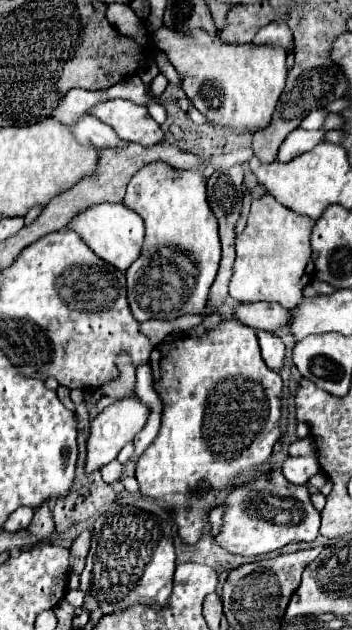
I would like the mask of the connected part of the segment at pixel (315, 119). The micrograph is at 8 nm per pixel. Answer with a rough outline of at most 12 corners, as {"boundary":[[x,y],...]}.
{"boundary":[[315,109],[299,127],[319,129],[325,123],[327,109]]}

